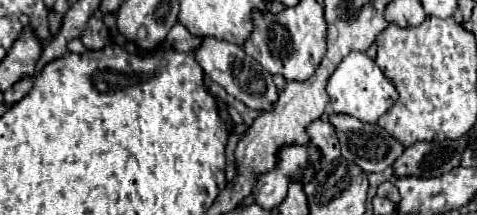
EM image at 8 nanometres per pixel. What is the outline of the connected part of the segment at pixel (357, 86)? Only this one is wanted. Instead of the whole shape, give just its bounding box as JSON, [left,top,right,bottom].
[326,51,398,123]

